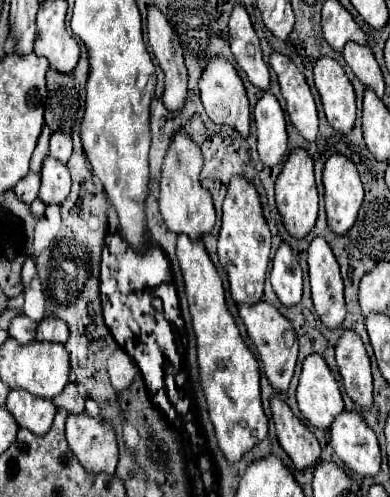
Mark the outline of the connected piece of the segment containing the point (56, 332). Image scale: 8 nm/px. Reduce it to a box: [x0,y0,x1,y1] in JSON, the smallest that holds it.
[37,316,69,344]

